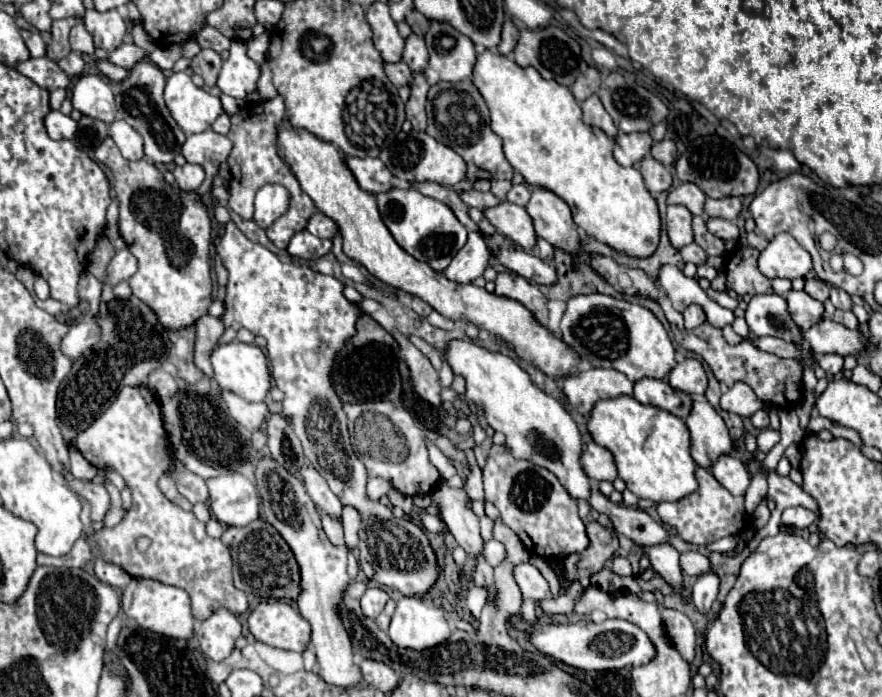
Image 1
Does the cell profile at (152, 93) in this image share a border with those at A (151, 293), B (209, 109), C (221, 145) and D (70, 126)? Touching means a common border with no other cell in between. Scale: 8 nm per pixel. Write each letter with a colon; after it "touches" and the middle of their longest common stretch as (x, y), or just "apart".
A: touches (151, 162)
B: touches (169, 109)
C: touches (182, 144)
D: apart

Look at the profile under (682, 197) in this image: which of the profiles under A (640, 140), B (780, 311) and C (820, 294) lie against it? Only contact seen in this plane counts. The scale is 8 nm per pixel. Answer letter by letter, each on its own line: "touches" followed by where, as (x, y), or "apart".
A: apart
B: apart
C: apart

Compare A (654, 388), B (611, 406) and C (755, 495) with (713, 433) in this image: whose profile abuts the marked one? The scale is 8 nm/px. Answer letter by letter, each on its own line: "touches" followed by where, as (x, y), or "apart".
A: touches (690, 409)
B: touches (689, 443)
C: apart

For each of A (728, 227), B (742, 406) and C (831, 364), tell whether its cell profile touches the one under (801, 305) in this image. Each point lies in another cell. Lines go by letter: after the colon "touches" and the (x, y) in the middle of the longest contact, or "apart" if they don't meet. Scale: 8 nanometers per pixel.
A: apart
B: apart
C: apart

